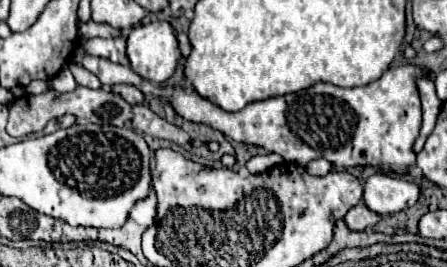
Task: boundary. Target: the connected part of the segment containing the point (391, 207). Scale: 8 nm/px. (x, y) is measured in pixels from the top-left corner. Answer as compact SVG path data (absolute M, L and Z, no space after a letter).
M384 173L372 175L364 183L364 203L370 211L380 215L392 215L408 209L420 197L420 187L398 177L388 177Z

